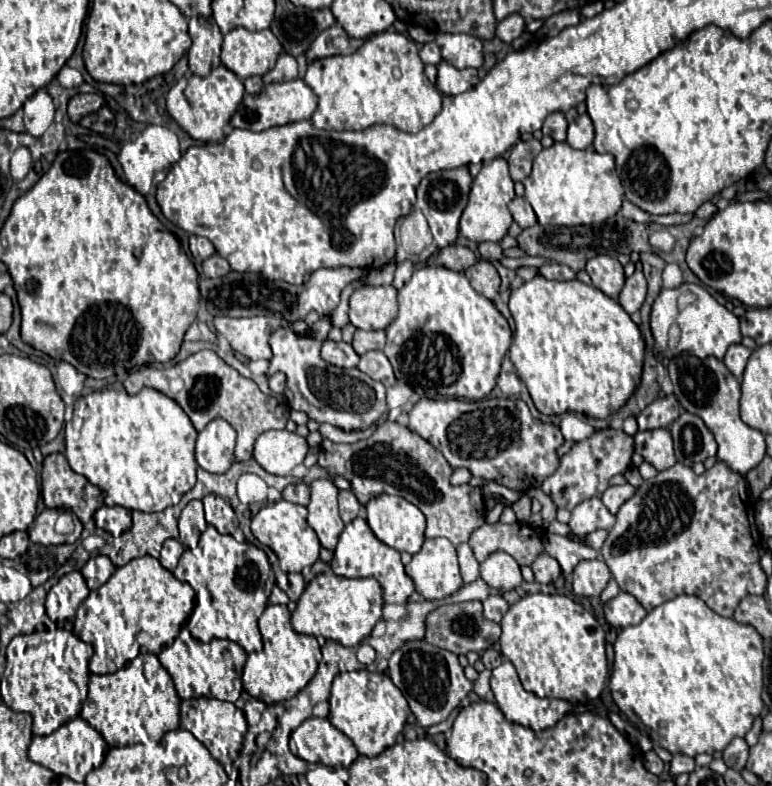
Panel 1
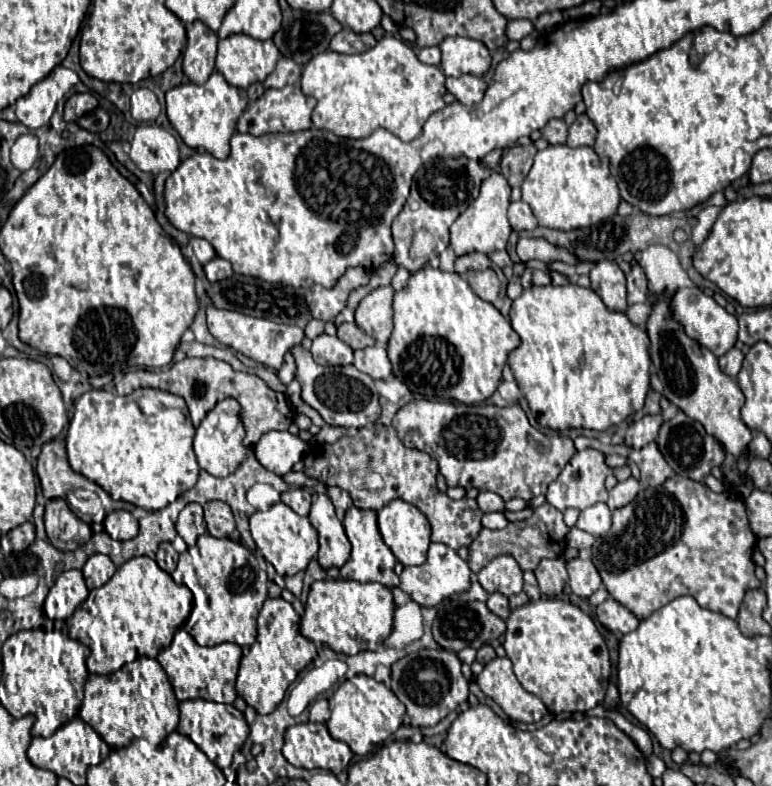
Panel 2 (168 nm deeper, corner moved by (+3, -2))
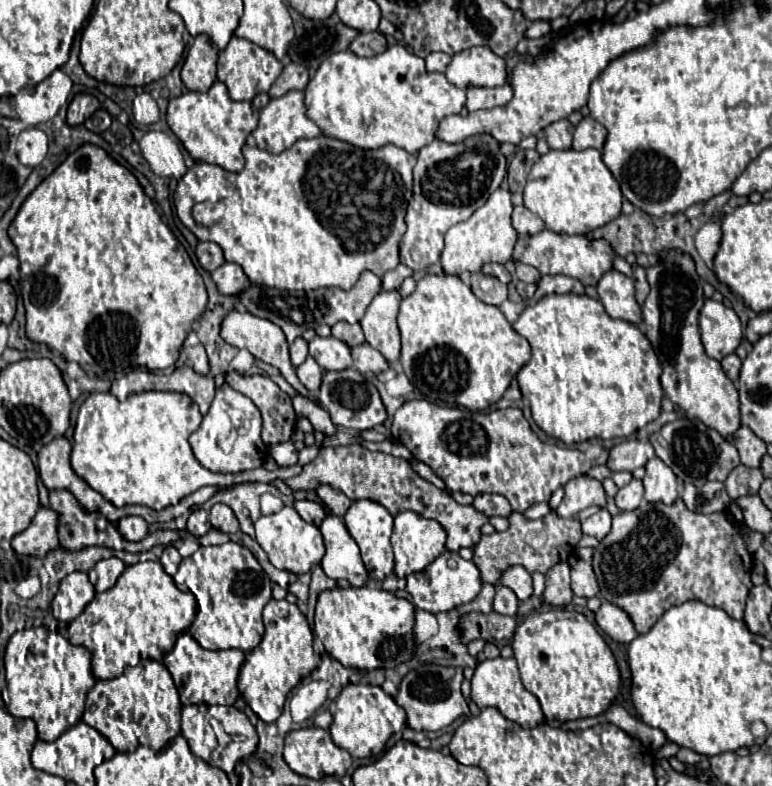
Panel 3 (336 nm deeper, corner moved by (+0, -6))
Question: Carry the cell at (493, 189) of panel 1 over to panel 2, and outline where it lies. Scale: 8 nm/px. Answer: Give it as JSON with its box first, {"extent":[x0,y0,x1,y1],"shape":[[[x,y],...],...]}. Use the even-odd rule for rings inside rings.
{"extent":[449,171,511,255],"shape":[[[491,171],[491,175],[481,183],[479,197],[457,217],[457,221],[451,225],[451,243],[449,247],[457,255],[465,255],[471,251],[481,251],[481,253],[493,253],[499,249],[505,249],[511,225],[507,221],[507,207],[509,207],[509,197],[511,197],[511,187],[507,179],[499,171]]]}

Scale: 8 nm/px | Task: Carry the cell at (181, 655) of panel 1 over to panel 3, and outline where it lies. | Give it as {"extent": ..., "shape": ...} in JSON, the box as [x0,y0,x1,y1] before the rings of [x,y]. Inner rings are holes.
{"extent":[164,633,244,705],"shape":[[[182,633],[174,645],[174,649],[164,657],[164,665],[174,677],[174,683],[180,693],[182,705],[234,705],[238,699],[236,679],[240,667],[244,663],[244,653],[240,649],[226,651],[208,651],[198,645],[198,641],[190,633]]]}

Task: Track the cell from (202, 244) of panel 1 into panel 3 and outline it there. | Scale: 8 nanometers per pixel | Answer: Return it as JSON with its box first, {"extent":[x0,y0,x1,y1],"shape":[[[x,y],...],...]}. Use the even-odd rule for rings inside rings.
{"extent":[196,243,226,273],"shape":[[[198,243],[198,247],[196,247],[196,257],[198,257],[200,265],[202,265],[206,271],[210,271],[210,273],[212,273],[214,269],[218,269],[220,265],[226,263],[224,253],[222,253],[220,245],[216,245],[216,243]]]}

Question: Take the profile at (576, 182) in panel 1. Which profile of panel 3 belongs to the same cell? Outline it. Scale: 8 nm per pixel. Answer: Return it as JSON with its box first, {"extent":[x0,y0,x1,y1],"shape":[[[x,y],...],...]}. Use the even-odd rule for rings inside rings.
{"extent":[524,149,622,235],"shape":[[[598,149],[548,151],[534,163],[528,175],[524,205],[544,221],[548,231],[558,235],[580,235],[592,233],[614,221],[622,213],[622,193]]]}

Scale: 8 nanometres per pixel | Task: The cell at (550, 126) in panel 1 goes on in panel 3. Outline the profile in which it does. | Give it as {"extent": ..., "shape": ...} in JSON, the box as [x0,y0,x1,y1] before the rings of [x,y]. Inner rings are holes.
{"extent":[546,119,574,149],"shape":[[[560,119],[550,123],[546,129],[546,141],[550,149],[570,149],[572,147],[572,135],[574,135],[574,125],[568,119]]]}

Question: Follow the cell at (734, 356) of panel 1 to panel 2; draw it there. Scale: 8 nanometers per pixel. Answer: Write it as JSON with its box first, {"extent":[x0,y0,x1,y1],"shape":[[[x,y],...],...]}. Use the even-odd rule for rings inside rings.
{"extent":[719,347,743,379],"shape":[[[737,347],[729,349],[723,357],[719,357],[719,365],[721,365],[723,373],[727,373],[731,379],[737,379],[741,363],[743,363],[743,353]]]}

